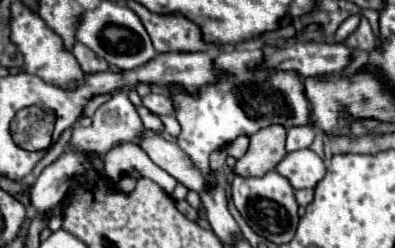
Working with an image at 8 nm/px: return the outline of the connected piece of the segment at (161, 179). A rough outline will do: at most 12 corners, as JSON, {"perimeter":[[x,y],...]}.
{"perimeter":[[132,143],[104,155],[104,169],[114,181],[138,169],[142,177],[172,193],[176,179]]}

